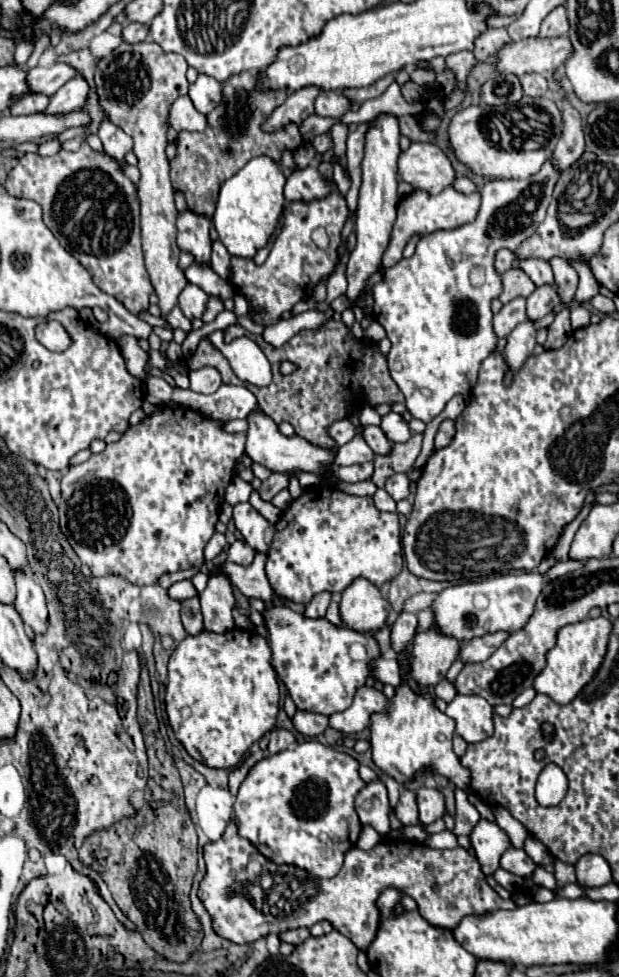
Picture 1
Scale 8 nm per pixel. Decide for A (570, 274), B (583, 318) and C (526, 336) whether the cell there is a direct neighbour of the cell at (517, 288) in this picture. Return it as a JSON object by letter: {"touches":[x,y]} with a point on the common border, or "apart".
{"A":"apart","B":"apart","C":"apart"}

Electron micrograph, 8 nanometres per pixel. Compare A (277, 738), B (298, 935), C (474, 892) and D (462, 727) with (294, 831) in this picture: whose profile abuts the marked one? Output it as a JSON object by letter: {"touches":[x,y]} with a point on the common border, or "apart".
{"A":{"touches":[281,750]},"B":"apart","C":{"touches":[289,863]},"D":"apart"}

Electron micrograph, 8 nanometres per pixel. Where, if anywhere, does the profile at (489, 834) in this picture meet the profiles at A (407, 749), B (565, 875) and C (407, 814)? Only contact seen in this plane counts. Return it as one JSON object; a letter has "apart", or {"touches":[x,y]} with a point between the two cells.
{"A":{"touches":[487,820]},"B":"apart","C":"apart"}

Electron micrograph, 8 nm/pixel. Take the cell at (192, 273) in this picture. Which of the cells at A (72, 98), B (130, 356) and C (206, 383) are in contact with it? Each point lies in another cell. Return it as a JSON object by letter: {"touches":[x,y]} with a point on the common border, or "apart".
{"A":"apart","B":"apart","C":"apart"}

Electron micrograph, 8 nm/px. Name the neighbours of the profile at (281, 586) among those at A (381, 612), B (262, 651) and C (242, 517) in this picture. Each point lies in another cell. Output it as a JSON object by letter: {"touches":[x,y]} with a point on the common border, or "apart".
{"A":{"touches":[365,579]},"B":"apart","C":{"touches":[271,540]}}

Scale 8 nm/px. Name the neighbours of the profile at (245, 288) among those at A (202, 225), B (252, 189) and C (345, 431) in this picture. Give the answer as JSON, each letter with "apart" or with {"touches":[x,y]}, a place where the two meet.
{"A":"apart","B":{"touches":[274,235]},"C":"apart"}

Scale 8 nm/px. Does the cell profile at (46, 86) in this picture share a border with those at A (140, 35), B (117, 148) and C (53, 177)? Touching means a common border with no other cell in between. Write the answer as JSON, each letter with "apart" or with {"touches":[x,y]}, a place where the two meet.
{"A":"apart","B":"apart","C":"apart"}

